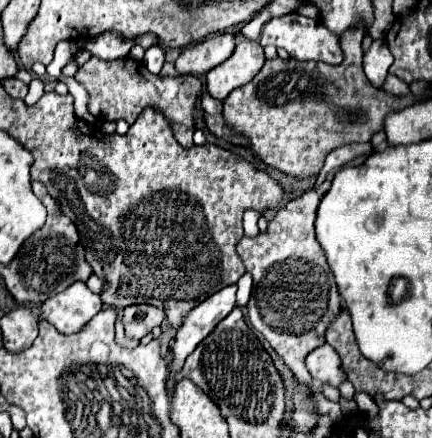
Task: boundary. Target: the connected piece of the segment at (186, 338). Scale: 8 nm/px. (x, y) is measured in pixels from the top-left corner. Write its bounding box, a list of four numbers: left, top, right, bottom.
[167,285,237,391]

